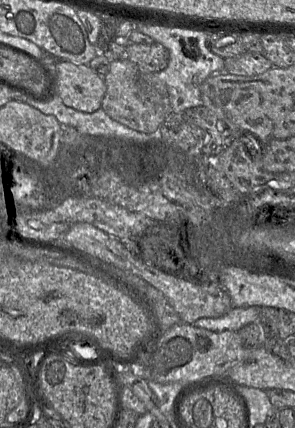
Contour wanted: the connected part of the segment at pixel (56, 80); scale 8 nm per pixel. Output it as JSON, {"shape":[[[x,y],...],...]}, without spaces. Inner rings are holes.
{"shape":[[[67,60],[56,62],[56,72],[49,69],[53,97],[57,95],[67,107],[92,113],[101,108],[106,93],[103,78],[88,65],[76,65]]]}

